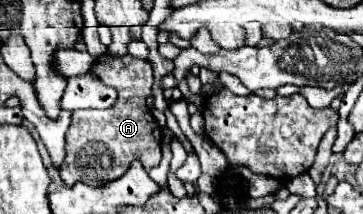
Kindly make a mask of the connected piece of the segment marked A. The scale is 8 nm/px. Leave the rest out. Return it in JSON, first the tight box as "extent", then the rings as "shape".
{"extent":[60,54,162,186],"shape":[[[106,54],[92,64],[90,74],[116,88],[118,104],[108,110],[72,114],[72,124],[66,132],[66,160],[60,166],[60,178],[68,186],[72,186],[74,182],[98,184],[102,180],[114,180],[130,168],[130,162],[134,158],[138,158],[146,166],[146,170],[158,166],[162,158],[162,128],[146,106],[146,98],[154,82],[152,64],[148,60],[138,60],[130,54]]]}

